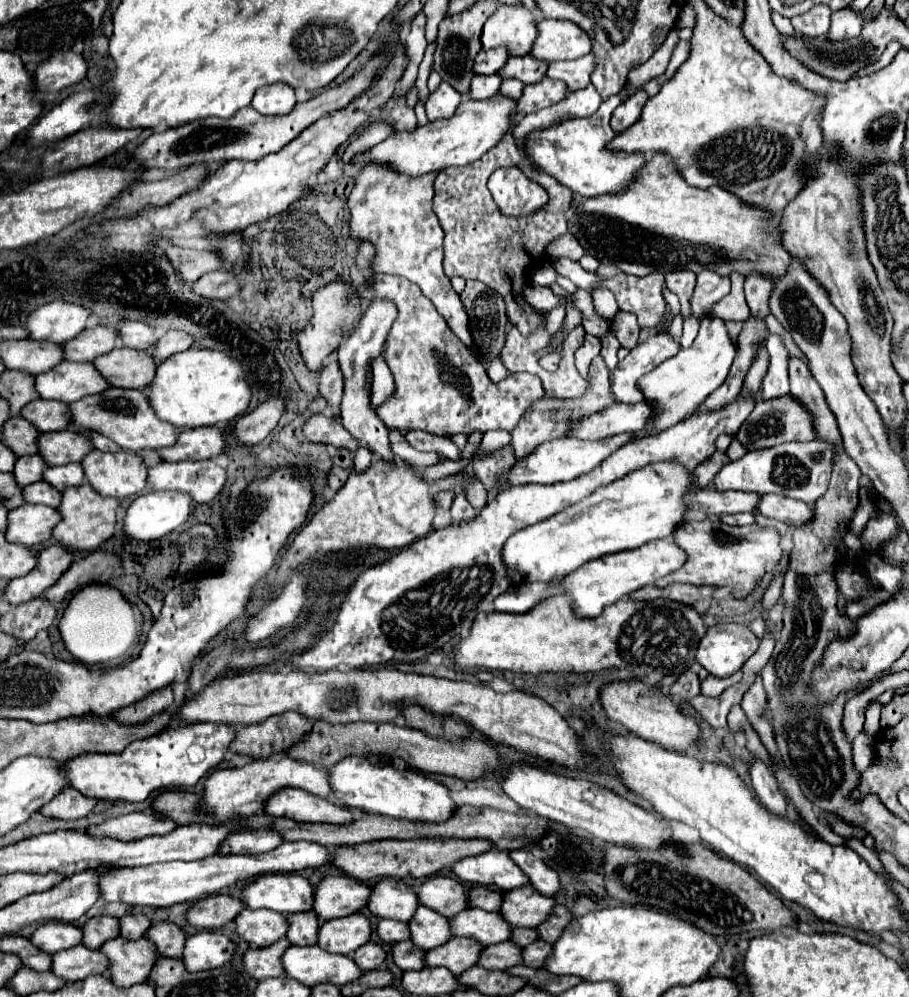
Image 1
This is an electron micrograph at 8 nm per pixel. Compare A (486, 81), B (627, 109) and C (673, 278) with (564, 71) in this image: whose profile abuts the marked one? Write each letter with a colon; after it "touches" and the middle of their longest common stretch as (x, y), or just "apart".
A: apart
B: apart
C: apart

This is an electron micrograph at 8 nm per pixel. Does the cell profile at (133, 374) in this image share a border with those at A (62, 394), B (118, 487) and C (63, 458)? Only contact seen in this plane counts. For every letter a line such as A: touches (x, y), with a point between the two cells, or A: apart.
A: touches (100, 373)
B: apart
C: apart

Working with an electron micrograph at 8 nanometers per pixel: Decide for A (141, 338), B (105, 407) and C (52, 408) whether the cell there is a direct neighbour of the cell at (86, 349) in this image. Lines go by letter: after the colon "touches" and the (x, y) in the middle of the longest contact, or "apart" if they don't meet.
A: touches (117, 335)
B: apart
C: apart

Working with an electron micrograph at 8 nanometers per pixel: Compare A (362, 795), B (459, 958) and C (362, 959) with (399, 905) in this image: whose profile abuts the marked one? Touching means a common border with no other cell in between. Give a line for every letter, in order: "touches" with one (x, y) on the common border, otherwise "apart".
A: apart
B: apart
C: apart

